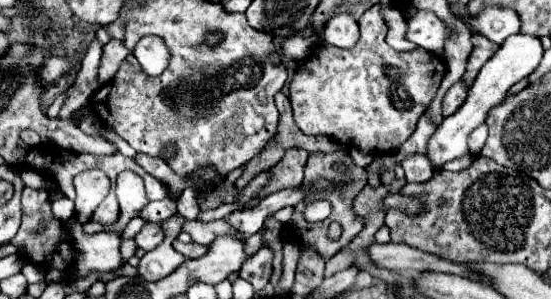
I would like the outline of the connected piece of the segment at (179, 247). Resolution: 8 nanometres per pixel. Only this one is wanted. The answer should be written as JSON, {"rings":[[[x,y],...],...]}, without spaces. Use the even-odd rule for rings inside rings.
{"rings":[[[179,239],[173,241],[173,249],[179,251],[181,255],[185,255],[187,259],[197,259],[197,257],[205,255],[205,251],[207,251],[205,245],[199,245],[199,243],[181,243]]]}

